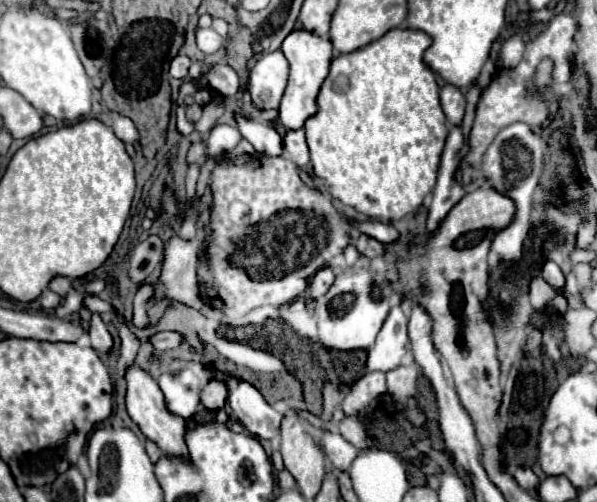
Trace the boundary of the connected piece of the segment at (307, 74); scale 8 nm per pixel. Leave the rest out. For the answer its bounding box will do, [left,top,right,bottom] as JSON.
[278,29,334,131]

